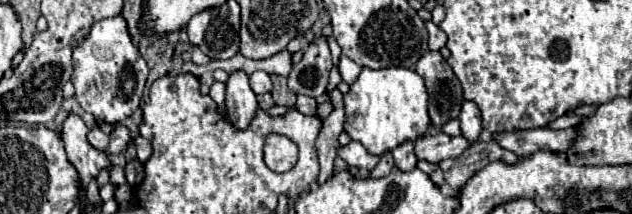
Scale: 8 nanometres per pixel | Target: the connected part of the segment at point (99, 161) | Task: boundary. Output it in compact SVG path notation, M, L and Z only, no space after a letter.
M69 115L65 119L61 139L65 143L65 151L67 151L69 161L79 171L79 177L81 177L84 190L87 189L89 181L99 175L101 169L109 169L111 167L111 163L107 159L107 153L95 149L87 141L87 133L89 133L89 129L85 127L81 117Z

